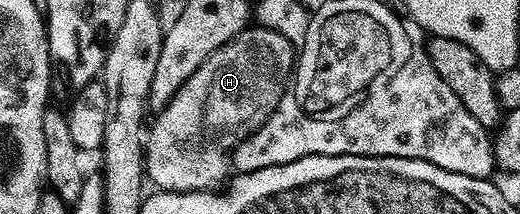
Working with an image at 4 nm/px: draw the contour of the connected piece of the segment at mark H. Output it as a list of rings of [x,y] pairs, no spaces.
[[[258,27],[248,28],[225,47],[219,48],[194,73],[178,95],[164,108],[155,128],[150,128],[145,145],[145,173],[160,192],[195,193],[220,190],[232,176],[232,156],[235,146],[245,141],[280,109],[283,96],[288,96],[289,86],[297,68],[297,49],[281,34]]]

